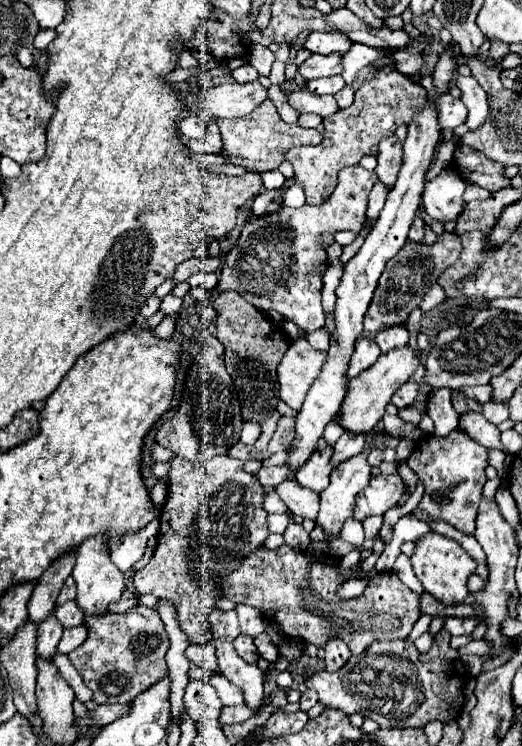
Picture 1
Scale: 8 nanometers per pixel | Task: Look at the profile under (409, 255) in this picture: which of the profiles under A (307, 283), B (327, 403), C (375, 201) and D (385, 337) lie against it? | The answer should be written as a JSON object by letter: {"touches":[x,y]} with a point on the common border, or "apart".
{"A":"apart","B":{"touches":[377,285]},"C":"apart","D":{"touches":[387,327]}}

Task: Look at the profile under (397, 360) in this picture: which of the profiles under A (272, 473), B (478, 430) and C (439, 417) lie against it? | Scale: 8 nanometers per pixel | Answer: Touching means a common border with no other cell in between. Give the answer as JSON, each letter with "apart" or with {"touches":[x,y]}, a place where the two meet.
{"A":"apart","B":"apart","C":"apart"}

